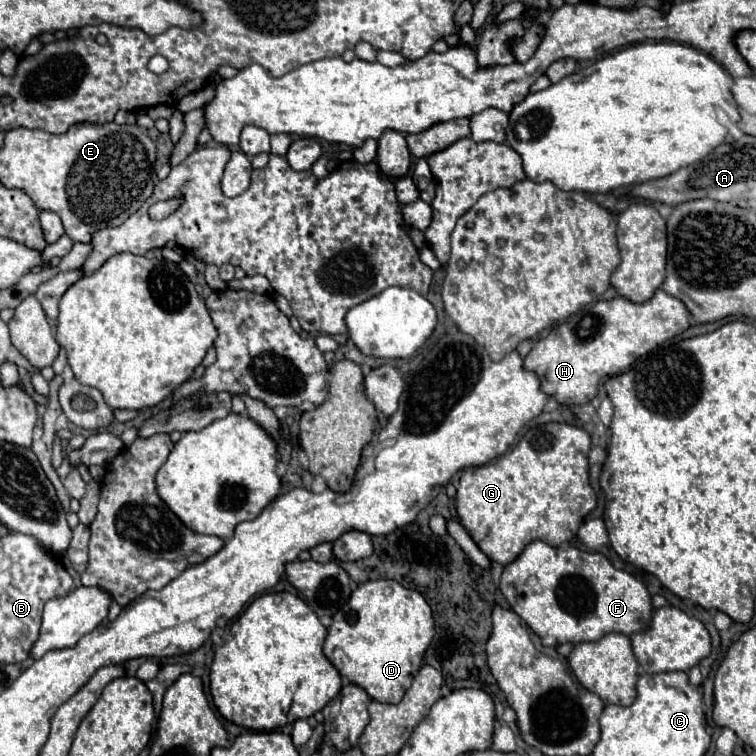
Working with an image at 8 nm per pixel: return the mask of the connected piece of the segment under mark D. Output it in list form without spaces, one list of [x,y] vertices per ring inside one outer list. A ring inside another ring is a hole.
[[[375,579],[359,583],[345,607],[333,615],[333,625],[329,627],[323,653],[343,677],[365,689],[371,699],[379,703],[399,703],[405,691],[411,687],[411,681],[423,663],[425,649],[429,647],[433,635],[435,621],[431,615],[431,607],[419,591],[405,589],[391,579]]]

